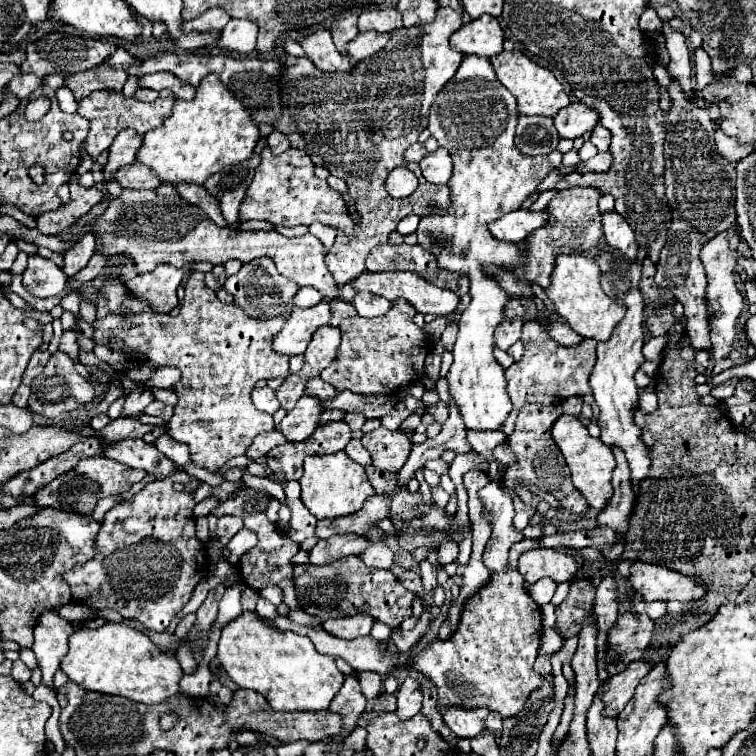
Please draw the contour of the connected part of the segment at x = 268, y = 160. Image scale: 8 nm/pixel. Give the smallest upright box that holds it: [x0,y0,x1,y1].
[239,147,355,235]

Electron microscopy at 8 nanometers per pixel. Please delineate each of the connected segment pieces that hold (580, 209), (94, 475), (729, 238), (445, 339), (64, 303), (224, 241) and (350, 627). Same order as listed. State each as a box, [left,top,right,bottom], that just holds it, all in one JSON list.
[[525,187,601,289],[75,457,147,497],[701,227,743,363],[441,323,457,351],[61,291,81,331],[93,189,339,299],[323,613,373,639]]

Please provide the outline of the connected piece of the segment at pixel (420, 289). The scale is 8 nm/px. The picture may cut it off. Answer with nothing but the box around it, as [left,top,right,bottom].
[351,271,459,315]

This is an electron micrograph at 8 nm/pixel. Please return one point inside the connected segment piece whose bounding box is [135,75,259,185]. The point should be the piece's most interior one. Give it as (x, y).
(203, 135)

